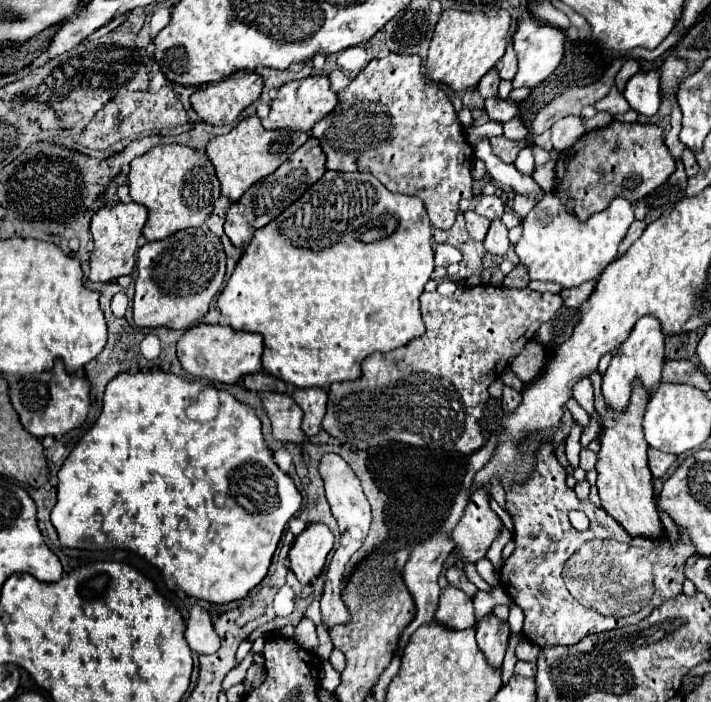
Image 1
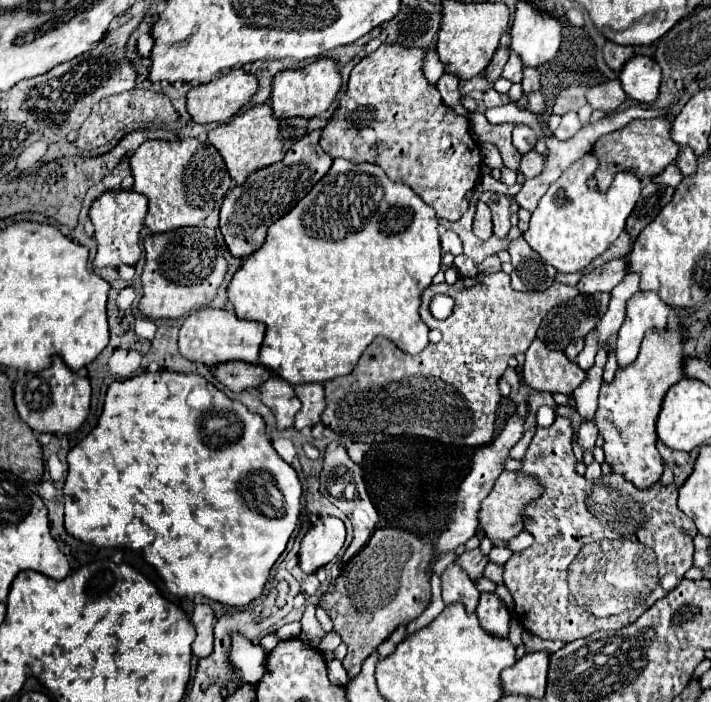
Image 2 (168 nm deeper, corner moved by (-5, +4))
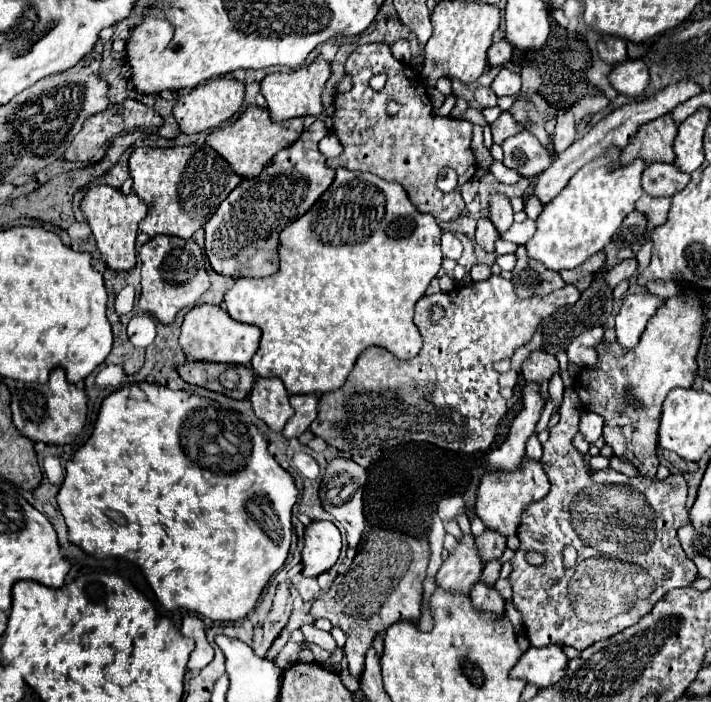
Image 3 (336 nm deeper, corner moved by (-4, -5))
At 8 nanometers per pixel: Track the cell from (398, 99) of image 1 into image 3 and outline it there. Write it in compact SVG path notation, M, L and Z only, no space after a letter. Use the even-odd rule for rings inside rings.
M385 42L357 46L347 58L345 72L351 74L353 88L335 96L333 114L333 130L345 150L341 156L327 160L327 164L331 168L345 166L347 170L371 172L387 182L397 182L405 188L409 200L419 212L433 214L437 222L455 220L465 210L465 202L459 190L441 194L437 188L437 174L445 166L453 168L457 172L459 186L473 178L477 170L477 162L471 150L473 124L457 118L437 116L423 82L417 82L419 76L403 62L395 60L389 44ZM375 74L387 76L387 84L379 92L371 90L369 86L369 80ZM389 100L401 102L397 116L385 114Z

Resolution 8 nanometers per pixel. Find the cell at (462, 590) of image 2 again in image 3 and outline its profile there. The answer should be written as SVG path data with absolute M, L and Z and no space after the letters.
M471 534L457 538L457 548L449 554L437 572L437 586L445 590L459 590L469 594L471 586L481 578L483 560Z

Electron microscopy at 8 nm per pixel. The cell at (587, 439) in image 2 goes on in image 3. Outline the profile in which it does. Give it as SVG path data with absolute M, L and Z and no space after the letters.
M583 412L579 430L587 438L589 444L595 444L595 440L601 438L601 434L603 434L603 424L605 424L605 420L601 420L601 416L597 416L593 412Z

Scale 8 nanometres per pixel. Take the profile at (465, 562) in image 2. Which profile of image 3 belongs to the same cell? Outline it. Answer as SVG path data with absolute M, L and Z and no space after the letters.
M485 528L485 532L481 536L475 536L475 542L477 542L477 548L481 552L483 562L499 558L505 550L505 536L501 536L499 532L489 530L489 528Z

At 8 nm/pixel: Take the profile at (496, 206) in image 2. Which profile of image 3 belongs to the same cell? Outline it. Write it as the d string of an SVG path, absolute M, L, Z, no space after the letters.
M491 192L489 198L489 220L495 224L499 232L505 232L513 224L513 208L509 198L501 192Z

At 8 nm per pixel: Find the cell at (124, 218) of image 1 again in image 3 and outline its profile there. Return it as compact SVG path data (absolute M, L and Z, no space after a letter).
M93 186L87 190L85 198L81 200L81 210L91 226L91 232L97 240L97 248L101 256L105 258L107 266L113 270L133 270L135 268L135 236L137 236L137 226L139 222L147 216L147 204L139 200L135 192L123 194L121 190L113 186Z

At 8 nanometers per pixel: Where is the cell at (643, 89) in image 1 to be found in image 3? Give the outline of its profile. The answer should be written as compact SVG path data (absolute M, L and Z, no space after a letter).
M625 60L613 66L609 72L609 82L617 92L637 98L649 84L649 72L643 60Z

